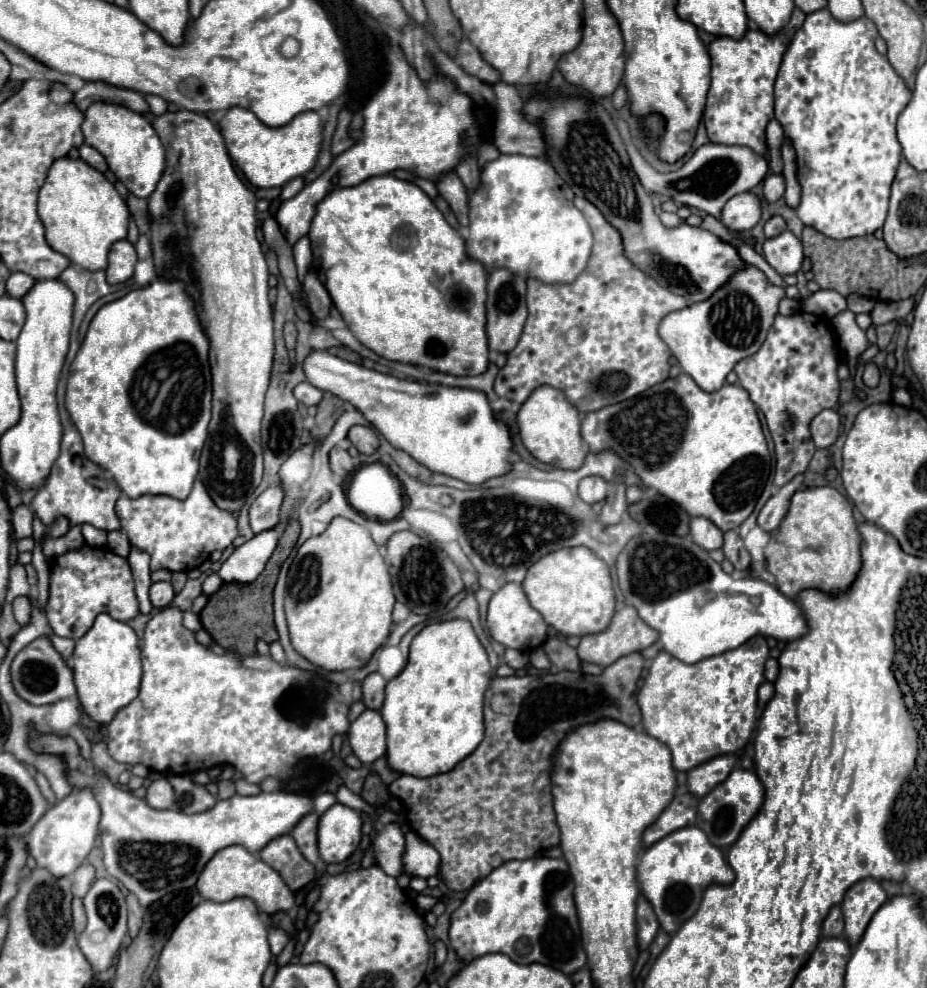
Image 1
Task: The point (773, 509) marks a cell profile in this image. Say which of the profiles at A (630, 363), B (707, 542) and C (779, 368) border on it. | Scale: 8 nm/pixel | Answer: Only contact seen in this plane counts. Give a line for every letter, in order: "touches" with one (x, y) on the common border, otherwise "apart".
A: apart
B: apart
C: touches (787, 481)

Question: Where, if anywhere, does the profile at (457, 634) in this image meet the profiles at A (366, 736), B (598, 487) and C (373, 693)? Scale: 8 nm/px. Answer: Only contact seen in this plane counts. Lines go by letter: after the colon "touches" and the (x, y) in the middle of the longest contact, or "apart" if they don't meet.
A: touches (385, 731)
B: apart
C: touches (384, 695)

